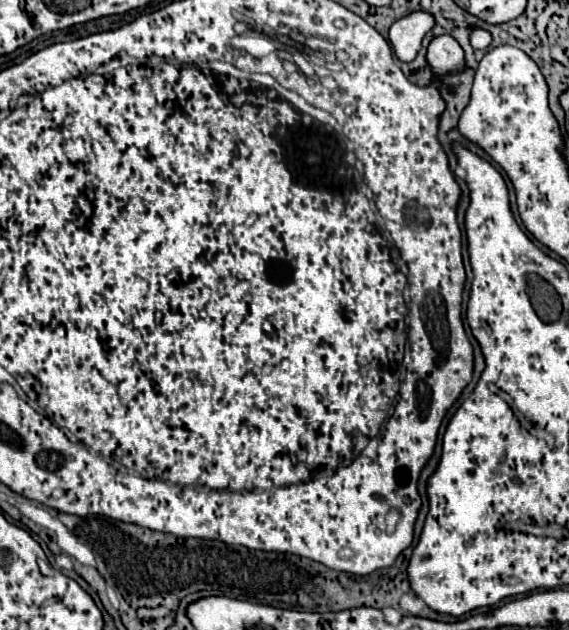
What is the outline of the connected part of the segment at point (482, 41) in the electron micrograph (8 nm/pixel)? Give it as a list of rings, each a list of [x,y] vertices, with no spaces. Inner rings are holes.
[[[473,31],[471,35],[473,49],[487,49],[489,43],[491,43],[491,35],[487,31]]]

